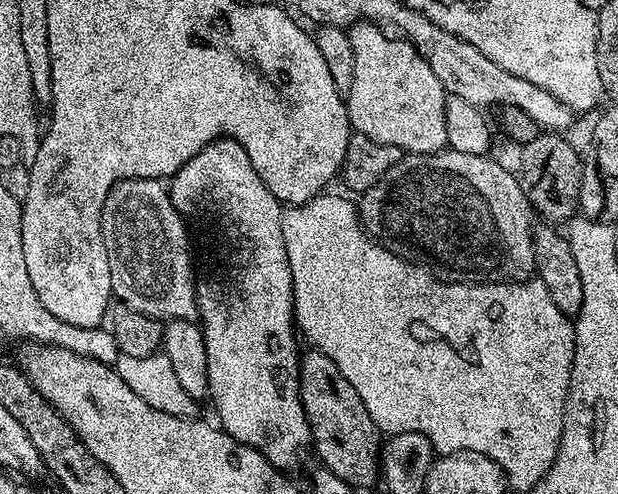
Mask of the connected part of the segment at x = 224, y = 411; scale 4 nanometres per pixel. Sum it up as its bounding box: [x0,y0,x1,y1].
[168,138,311,468]

